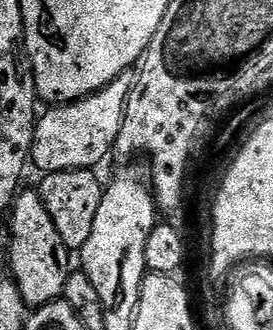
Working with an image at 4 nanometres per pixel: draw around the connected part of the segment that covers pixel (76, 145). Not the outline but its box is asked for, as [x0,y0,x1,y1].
[30,71,135,173]

